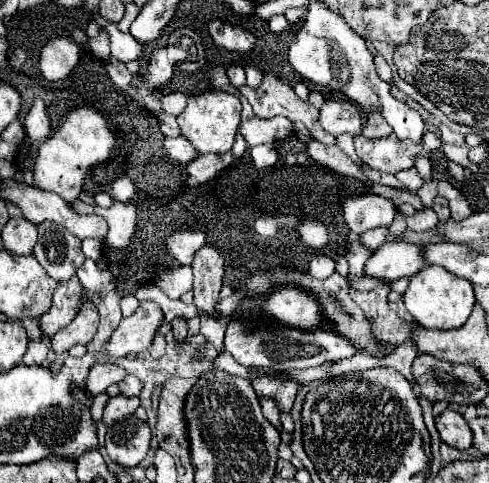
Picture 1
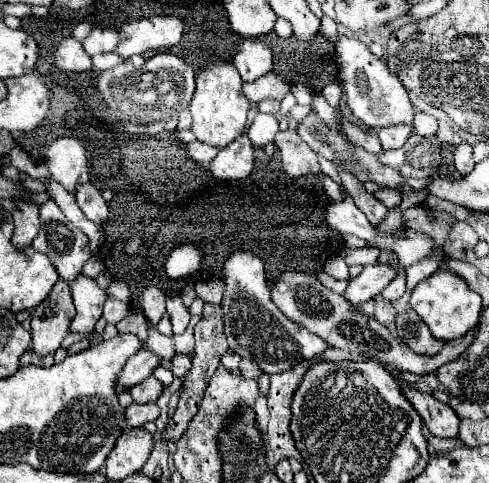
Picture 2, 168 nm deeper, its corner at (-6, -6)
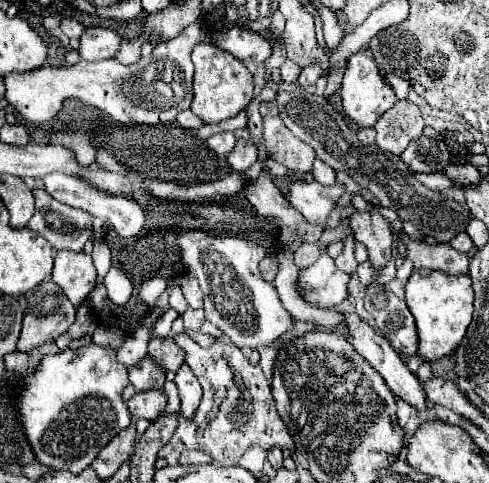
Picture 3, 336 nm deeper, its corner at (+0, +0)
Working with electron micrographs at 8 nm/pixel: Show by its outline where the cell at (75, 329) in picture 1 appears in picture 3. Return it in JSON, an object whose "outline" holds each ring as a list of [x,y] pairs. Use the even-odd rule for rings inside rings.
{"outline":[[[58,250],[54,258],[52,280],[64,290],[74,306],[80,306],[82,300],[94,290],[96,268],[92,256],[86,252]]]}

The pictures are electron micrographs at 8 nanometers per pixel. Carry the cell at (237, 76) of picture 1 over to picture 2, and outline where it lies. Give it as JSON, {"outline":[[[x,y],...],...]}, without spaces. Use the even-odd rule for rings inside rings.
{"outline":[[[246,40],[234,56],[234,66],[244,82],[254,82],[272,70],[272,52],[262,42]]]}

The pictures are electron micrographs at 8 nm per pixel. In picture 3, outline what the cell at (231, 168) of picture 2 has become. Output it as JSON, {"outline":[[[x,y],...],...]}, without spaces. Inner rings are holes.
{"outline":[[[238,140],[238,146],[230,152],[228,164],[234,172],[246,172],[258,160],[258,150],[252,142]]]}

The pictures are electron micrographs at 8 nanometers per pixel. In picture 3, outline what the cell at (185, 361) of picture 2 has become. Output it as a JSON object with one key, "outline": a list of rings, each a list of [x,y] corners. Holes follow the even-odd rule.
{"outline":[[[184,364],[176,372],[176,384],[180,390],[180,398],[182,398],[182,416],[192,420],[192,416],[202,400],[202,388],[200,388],[200,382],[188,370],[188,364]]]}

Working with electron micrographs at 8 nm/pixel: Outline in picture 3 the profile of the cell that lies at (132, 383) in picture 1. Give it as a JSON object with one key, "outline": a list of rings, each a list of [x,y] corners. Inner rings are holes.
{"outline":[[[144,356],[136,366],[130,368],[130,384],[142,392],[142,390],[162,390],[166,380],[166,370],[156,364],[150,356]]]}

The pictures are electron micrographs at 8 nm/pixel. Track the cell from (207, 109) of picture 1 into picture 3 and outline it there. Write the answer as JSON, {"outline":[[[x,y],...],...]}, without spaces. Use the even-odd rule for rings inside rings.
{"outline":[[[200,42],[192,48],[192,62],[196,66],[192,112],[198,114],[206,124],[216,124],[216,122],[236,116],[254,98],[252,72],[240,60],[236,60],[230,52],[214,44]]]}

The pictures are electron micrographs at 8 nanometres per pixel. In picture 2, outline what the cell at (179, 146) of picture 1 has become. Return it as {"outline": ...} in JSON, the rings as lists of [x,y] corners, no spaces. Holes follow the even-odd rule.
{"outline":[[[200,142],[188,144],[186,150],[188,150],[190,158],[192,158],[194,162],[198,162],[198,164],[208,164],[208,162],[212,162],[214,156],[216,156],[216,152],[218,152],[218,148],[210,148],[208,144],[200,144]]]}

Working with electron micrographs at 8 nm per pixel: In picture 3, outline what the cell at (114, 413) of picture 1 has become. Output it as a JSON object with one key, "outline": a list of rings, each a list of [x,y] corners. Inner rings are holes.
{"outline":[[[144,390],[144,392],[136,392],[126,404],[128,404],[132,416],[154,422],[160,416],[164,416],[168,396],[164,394],[164,390]]]}

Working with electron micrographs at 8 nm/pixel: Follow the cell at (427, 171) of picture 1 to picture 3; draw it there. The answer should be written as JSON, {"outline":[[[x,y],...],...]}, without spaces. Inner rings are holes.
{"outline":[[[438,172],[438,174],[420,174],[418,176],[418,180],[424,184],[424,186],[428,186],[430,190],[438,190],[438,192],[444,192],[444,190],[448,190],[448,188],[452,188],[454,184],[452,184],[452,180],[446,176],[446,174],[442,174],[442,172]]]}

